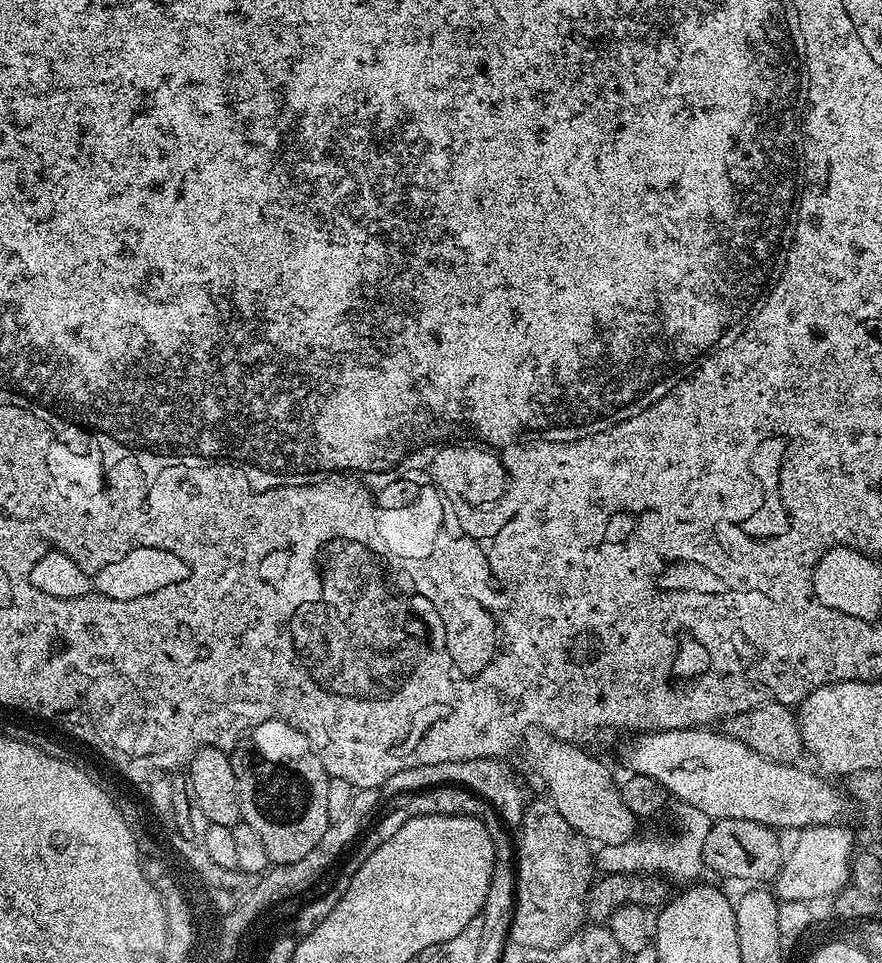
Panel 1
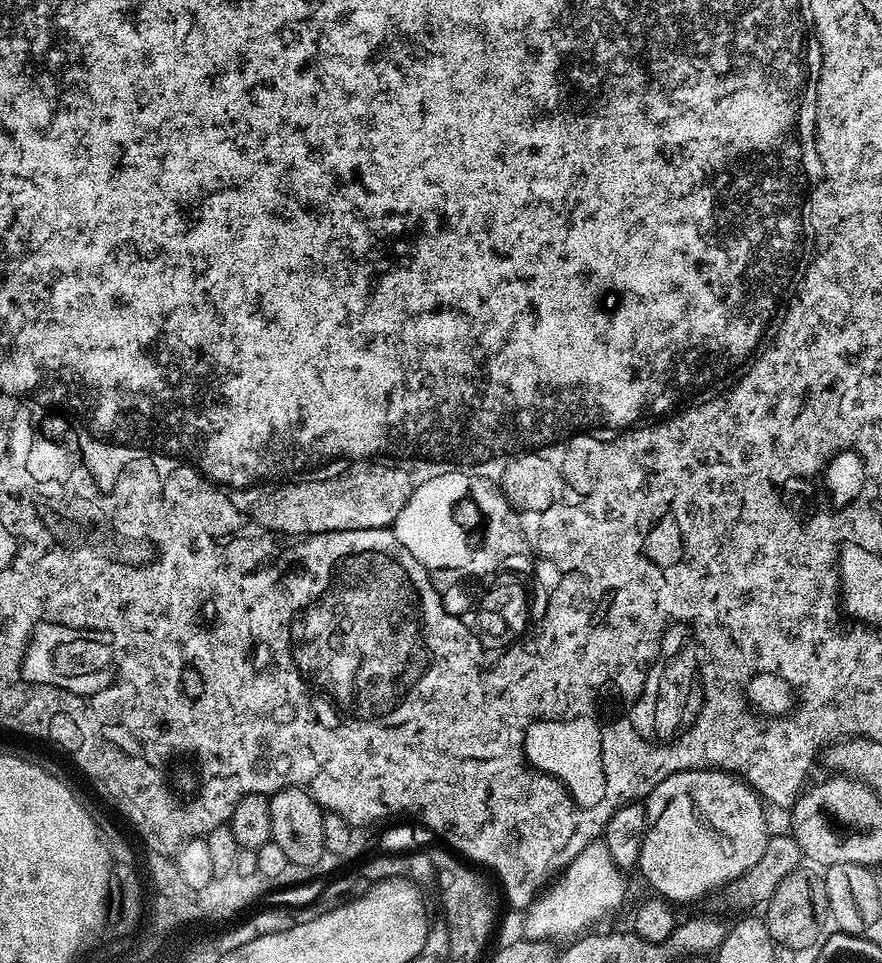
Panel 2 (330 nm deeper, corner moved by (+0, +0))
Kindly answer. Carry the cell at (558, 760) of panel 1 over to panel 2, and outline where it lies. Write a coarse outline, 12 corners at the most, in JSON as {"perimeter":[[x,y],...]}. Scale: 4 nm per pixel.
{"perimeter":[[670,774],[646,797],[638,872],[673,905],[766,850],[739,775]]}

